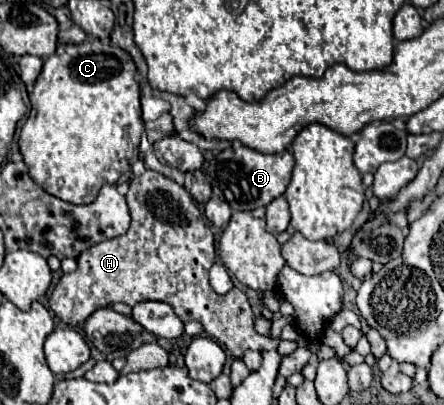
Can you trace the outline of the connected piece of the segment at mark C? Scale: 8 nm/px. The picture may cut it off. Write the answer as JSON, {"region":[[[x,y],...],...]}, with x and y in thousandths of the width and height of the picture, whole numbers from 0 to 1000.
{"region":[[[196,94],[182,109],[133,109],[128,128],[97,148],[97,173],[65,242],[70,269],[43,331],[43,370],[65,415],[65,435],[106,479],[160,504],[205,504],[232,454],[273,454],[293,442],[295,363],[313,368],[327,314],[313,281],[304,158],[282,123],[232,109],[218,94]]]}

